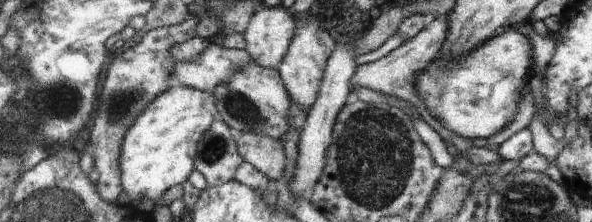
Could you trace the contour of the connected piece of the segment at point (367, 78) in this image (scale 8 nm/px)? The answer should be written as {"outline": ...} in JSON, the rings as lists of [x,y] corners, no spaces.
{"outline":[[[447,16],[437,19],[428,18],[426,27],[414,39],[404,42],[400,47],[394,49],[394,51],[390,51],[388,55],[382,57],[382,59],[378,59],[374,63],[359,64],[354,77],[352,77],[352,81],[350,81],[352,90],[357,87],[366,87],[366,89],[372,89],[377,92],[386,93],[386,95],[392,95],[392,97],[398,97],[404,101],[410,101],[418,109],[421,119],[438,133],[445,144],[446,141],[450,140],[456,134],[444,128],[438,120],[422,107],[422,101],[420,101],[418,93],[414,91],[416,89],[414,87],[414,79],[416,79],[416,73],[422,73],[430,65],[430,61],[434,61],[438,57],[440,47],[444,45],[444,39],[446,39],[446,31],[448,31]]]}

